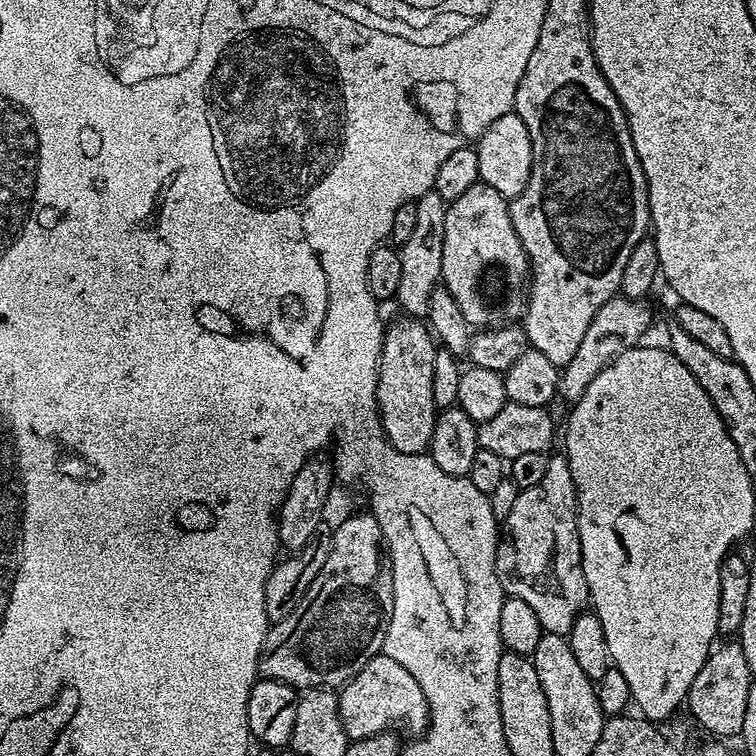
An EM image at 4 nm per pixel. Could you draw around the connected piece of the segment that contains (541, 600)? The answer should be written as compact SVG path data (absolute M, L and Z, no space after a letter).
M555 454L549 455L545 476L535 486L521 488L517 491L514 507L511 508L508 516L503 517L502 527L498 532L496 542L496 577L502 586L505 597L522 598L522 602L526 602L526 606L530 606L530 610L534 610L534 614L538 614L538 622L544 627L545 632L553 632L554 634L567 637L571 627L574 626L575 620L589 607L590 601L588 598L588 587L586 586L586 574L582 570L580 535L576 525L576 487L574 486L574 478L570 474L567 456L563 454L557 454L557 456Z

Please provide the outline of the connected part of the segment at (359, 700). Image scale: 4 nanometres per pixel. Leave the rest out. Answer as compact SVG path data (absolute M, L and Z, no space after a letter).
M379 655L347 684L339 689L340 717L344 729L348 732L349 741L358 741L376 736L380 732L387 732L401 720L406 727L416 734L423 733L428 726L428 703L422 694L422 686L414 682L410 670L405 670L394 658Z

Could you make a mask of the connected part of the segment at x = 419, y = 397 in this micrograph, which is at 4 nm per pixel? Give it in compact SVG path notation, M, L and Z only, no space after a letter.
M399 319L389 323L384 330L376 406L384 435L391 442L392 449L418 456L428 452L438 415L434 402L434 358L438 344L423 319Z

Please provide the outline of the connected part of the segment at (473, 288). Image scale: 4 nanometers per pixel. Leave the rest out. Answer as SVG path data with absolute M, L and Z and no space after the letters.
M483 182L470 186L462 198L448 205L440 279L476 330L511 325L521 319L526 307L530 265L510 222L508 205L506 197Z

